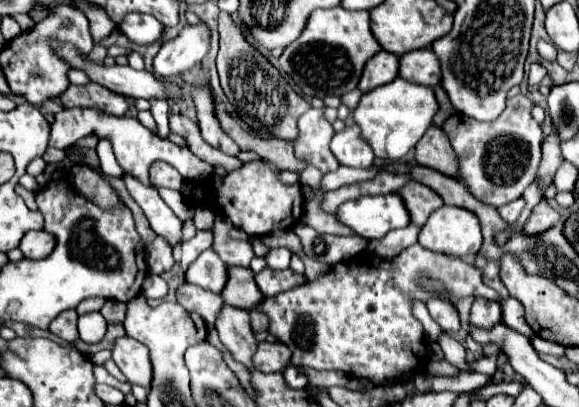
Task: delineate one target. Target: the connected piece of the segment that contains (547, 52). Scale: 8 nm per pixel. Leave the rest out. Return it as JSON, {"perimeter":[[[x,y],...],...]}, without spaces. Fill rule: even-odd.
{"perimeter":[[[539,40],[537,48],[539,48],[539,56],[541,56],[541,58],[545,58],[545,60],[555,60],[555,58],[557,58],[557,48],[555,48],[555,44],[545,42],[545,40]]]}

